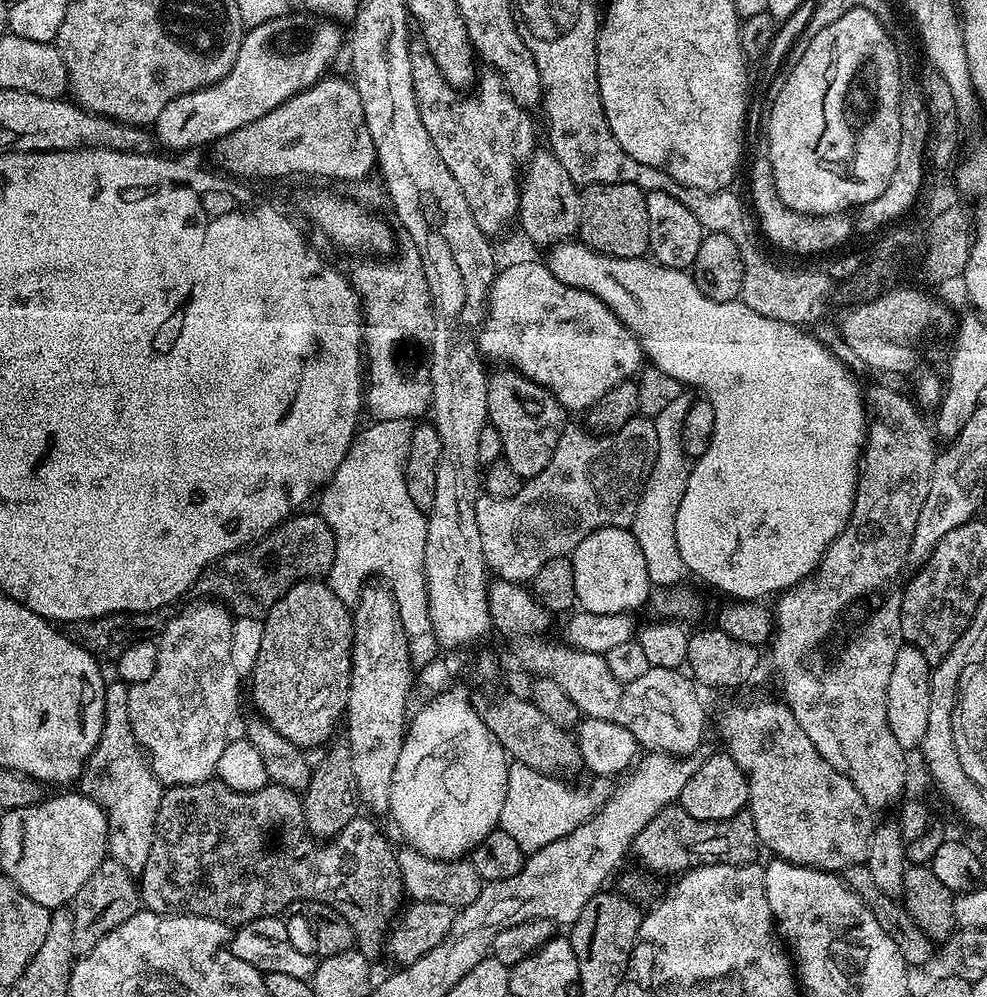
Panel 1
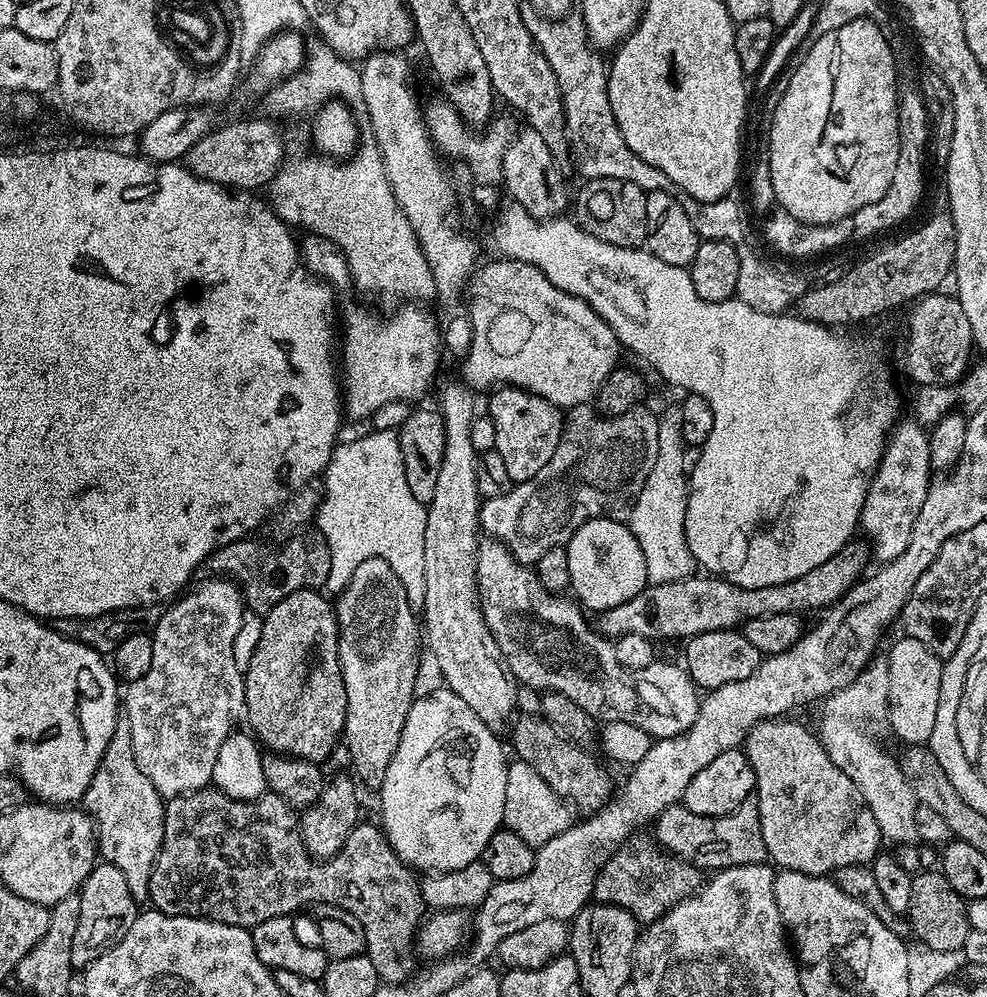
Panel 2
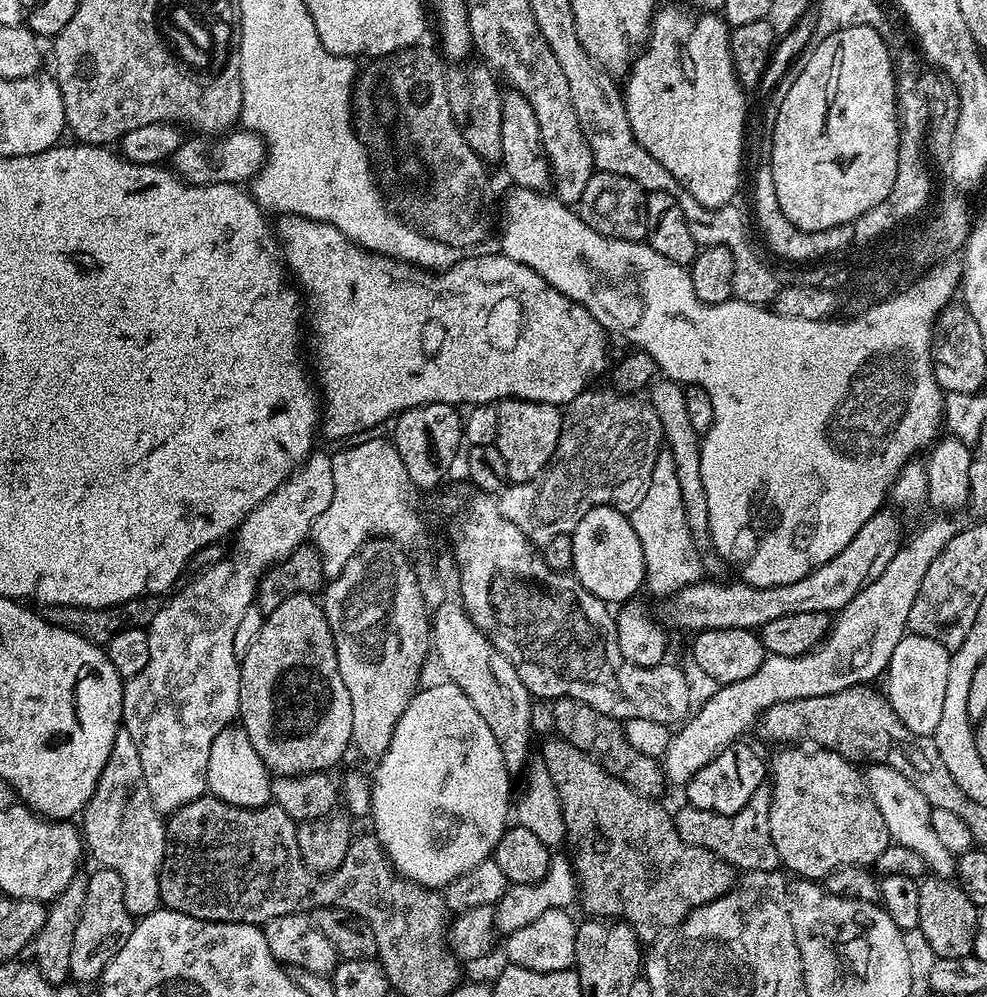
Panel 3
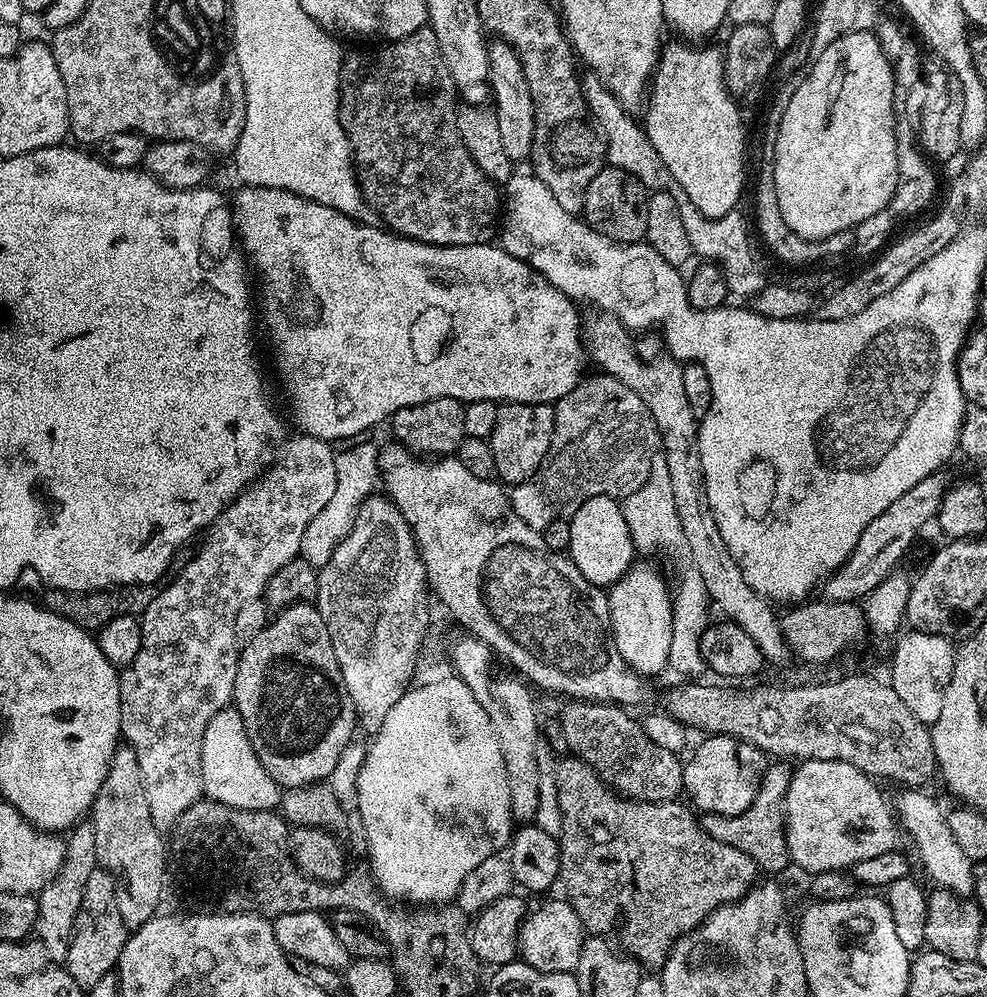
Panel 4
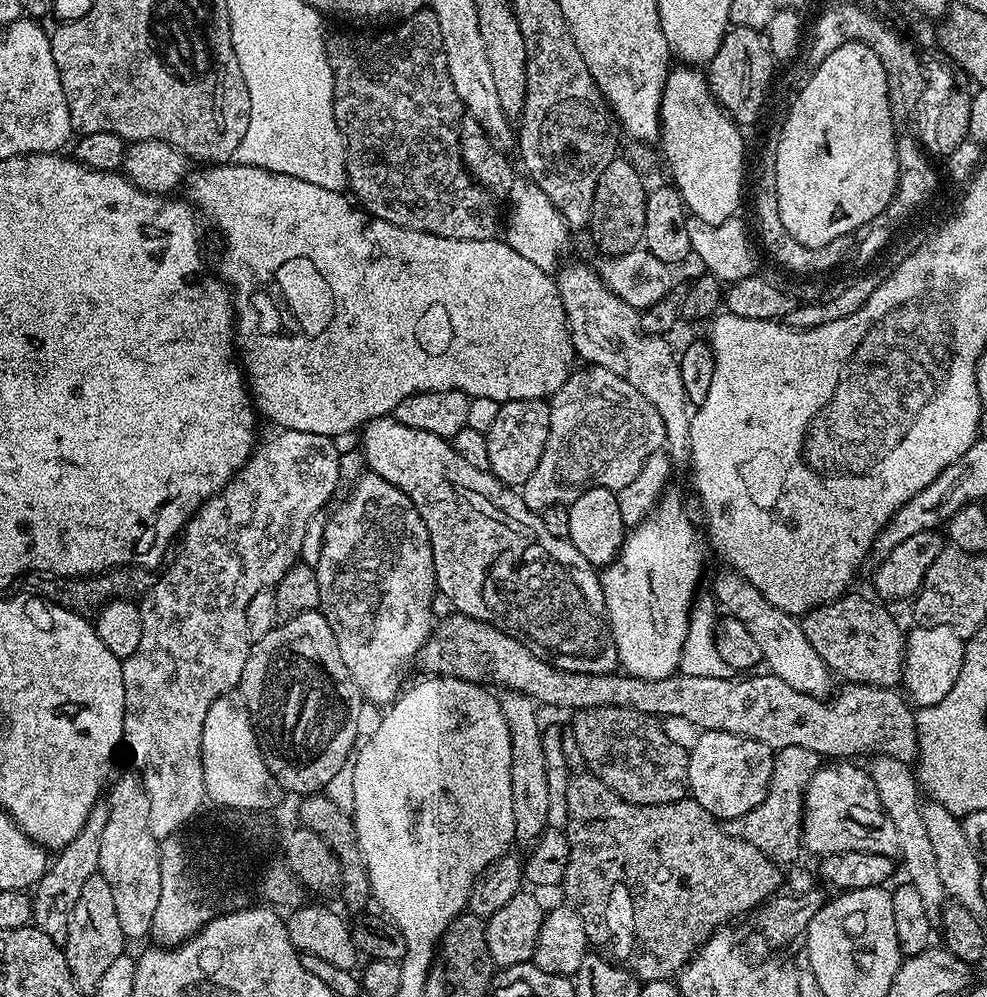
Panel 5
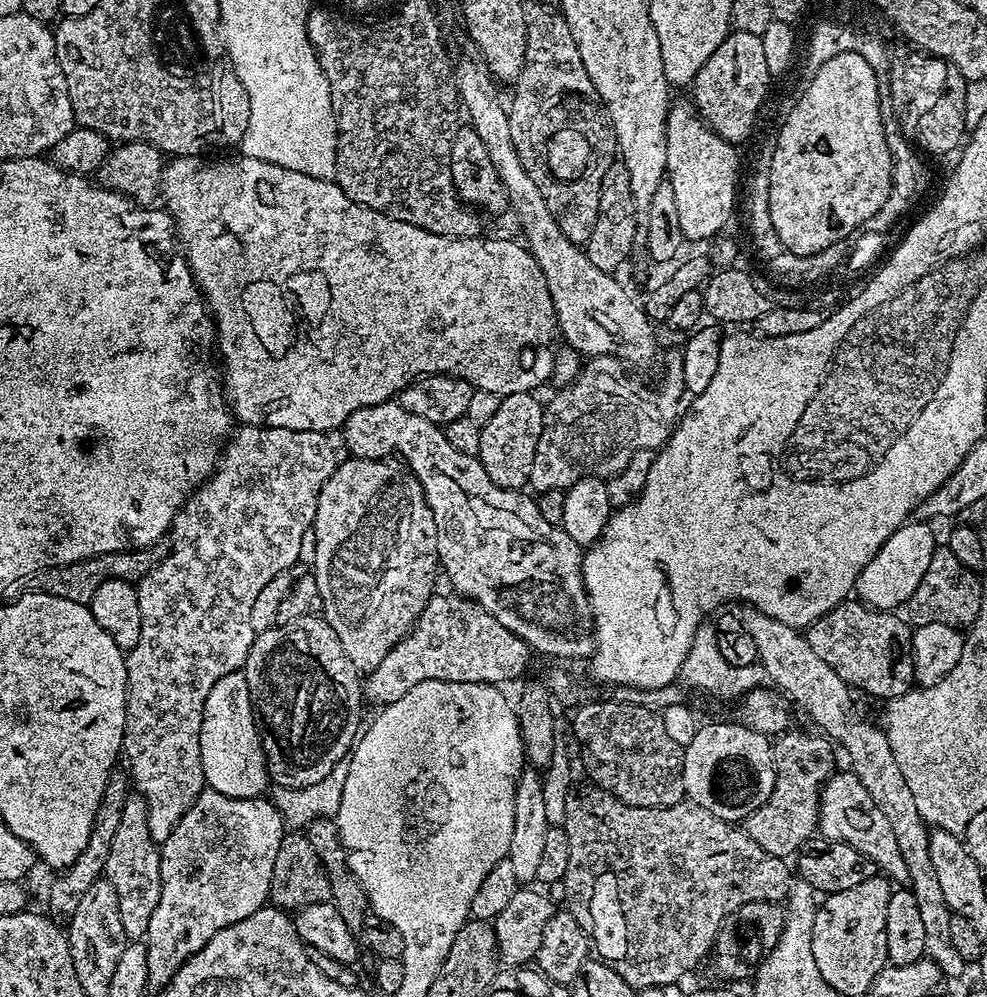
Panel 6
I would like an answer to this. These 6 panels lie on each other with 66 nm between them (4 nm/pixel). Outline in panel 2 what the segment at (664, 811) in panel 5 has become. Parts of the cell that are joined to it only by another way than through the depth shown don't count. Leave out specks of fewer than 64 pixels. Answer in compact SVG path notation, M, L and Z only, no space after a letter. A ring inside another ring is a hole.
M521 715L511 725L511 732L515 755L534 766L534 770L542 774L542 782L546 782L546 786L550 786L550 790L554 790L569 805L577 804L584 814L591 814L612 799L612 780L607 770L588 753L587 747L562 738L562 734L558 734L558 730L554 730L554 726L550 726L540 716ZM640 834L633 835L627 844L620 845L613 852L611 858L599 868L596 873L595 899L602 904L619 904L626 909L637 922L651 922L660 916L665 916L678 902L682 902L687 896L692 896L702 887L701 869L686 860L673 858L663 851L655 839L643 840Z

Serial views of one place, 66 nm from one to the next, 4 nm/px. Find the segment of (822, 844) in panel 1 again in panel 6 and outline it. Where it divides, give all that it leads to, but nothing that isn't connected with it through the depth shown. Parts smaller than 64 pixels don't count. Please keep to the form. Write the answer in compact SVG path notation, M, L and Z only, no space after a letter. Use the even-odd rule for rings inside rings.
M851 770L837 771L828 779L823 792L820 794L820 822L819 831L823 839L842 840L844 843L854 846L854 850L861 857L867 858L875 864L877 869L885 877L896 882L908 880L906 862L898 848L898 842L894 838L894 830L890 818L874 802L874 798L862 786L862 782Z

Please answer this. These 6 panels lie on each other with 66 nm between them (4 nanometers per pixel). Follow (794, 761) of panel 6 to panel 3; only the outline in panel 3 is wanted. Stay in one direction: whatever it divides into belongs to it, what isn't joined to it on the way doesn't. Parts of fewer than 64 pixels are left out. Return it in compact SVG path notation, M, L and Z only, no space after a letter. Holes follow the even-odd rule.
M762 786L754 790L754 794L750 794L750 802L732 816L719 816L717 812L703 812L701 808L684 806L680 813L675 813L674 823L682 842L710 850L741 873L775 872L781 863L778 850L774 850L774 838L770 838L771 801L771 787Z

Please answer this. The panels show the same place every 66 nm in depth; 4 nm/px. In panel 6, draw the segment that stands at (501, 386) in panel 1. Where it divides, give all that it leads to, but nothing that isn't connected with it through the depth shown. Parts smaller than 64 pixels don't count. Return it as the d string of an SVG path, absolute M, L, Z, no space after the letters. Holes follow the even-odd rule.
M519 392L500 397L498 410L480 429L478 458L490 474L490 482L503 488L523 489L528 484L530 470L534 466L538 438L542 434L546 417L544 408L535 400L532 392Z

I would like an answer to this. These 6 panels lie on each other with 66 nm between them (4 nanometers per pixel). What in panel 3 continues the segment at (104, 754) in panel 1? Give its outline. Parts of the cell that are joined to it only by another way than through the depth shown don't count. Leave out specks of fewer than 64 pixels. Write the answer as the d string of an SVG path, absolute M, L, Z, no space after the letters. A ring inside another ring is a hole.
M119 731L114 738L114 746L110 750L110 758L106 758L106 766L102 766L102 774L98 778L98 786L90 798L90 802L82 813L82 839L85 849L97 861L101 868L114 870L118 878L122 878L122 898L126 910L133 918L149 916L161 907L160 903L160 871L166 850L166 820L158 809L154 793L148 788L148 778L142 770L142 758L138 754L138 746L134 738L126 731Z

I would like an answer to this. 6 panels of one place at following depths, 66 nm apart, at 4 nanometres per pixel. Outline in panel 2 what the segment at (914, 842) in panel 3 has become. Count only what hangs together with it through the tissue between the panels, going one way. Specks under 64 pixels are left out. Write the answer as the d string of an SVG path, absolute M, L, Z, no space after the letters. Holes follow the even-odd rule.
M884 658L873 659L864 671L842 690L819 701L820 744L826 754L842 770L854 786L866 798L866 806L878 822L881 837L885 841L896 840L897 845L911 844L917 839L916 809L918 801L909 786L906 774L900 768L900 761L888 753L884 740L880 737L880 724L888 719L888 691L890 674L888 662Z

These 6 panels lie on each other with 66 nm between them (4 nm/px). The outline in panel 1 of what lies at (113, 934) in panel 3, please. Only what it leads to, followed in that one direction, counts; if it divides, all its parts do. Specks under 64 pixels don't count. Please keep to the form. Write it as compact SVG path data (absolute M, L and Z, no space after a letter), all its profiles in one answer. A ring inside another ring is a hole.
M105 858L98 870L94 870L90 878L86 878L86 886L78 890L70 907L74 914L74 950L77 954L89 952L94 946L98 946L98 942L102 942L102 938L106 938L106 934L141 911L137 877L128 872L122 862Z

